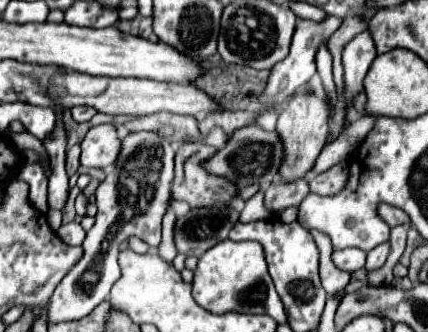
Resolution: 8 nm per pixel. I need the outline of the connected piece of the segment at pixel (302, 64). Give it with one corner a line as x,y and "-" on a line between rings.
326,16
322,22
314,22
314,20
298,20
296,22
296,32
292,38
290,54
272,68
272,74
268,78
268,86
266,86
264,94
260,96
266,110
282,104
288,96
298,92
316,74
316,52
318,52
320,44
324,44
340,28
340,24
342,24
342,20
334,18
334,16

